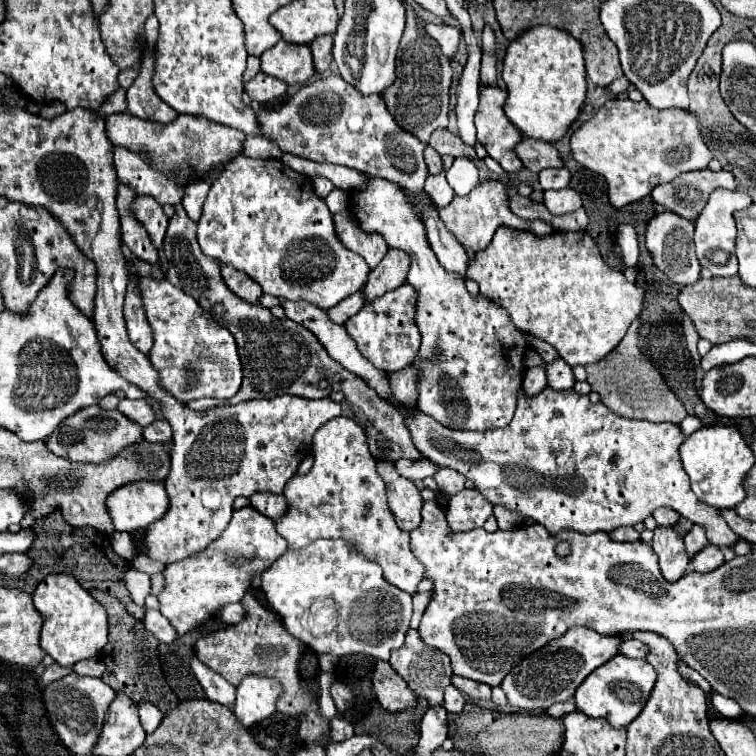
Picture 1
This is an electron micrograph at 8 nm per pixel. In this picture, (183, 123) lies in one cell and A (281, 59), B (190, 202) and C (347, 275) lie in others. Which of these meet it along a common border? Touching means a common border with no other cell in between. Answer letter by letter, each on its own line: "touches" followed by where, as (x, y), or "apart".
A: apart
B: touches (193, 181)
C: touches (232, 159)

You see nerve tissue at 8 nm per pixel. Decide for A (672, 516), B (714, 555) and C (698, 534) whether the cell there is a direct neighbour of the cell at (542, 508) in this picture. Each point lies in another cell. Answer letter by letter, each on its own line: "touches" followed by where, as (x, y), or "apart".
A: touches (668, 507)
B: touches (714, 545)
C: touches (704, 530)

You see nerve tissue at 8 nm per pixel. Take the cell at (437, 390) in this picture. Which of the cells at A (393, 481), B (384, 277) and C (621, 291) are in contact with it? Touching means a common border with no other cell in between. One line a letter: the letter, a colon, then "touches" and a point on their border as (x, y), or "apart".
A: apart
B: touches (409, 258)
C: touches (507, 311)

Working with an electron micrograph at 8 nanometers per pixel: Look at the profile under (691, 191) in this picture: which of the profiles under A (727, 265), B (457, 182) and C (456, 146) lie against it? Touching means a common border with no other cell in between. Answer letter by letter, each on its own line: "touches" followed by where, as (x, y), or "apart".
A: touches (710, 195)
B: apart
C: apart

